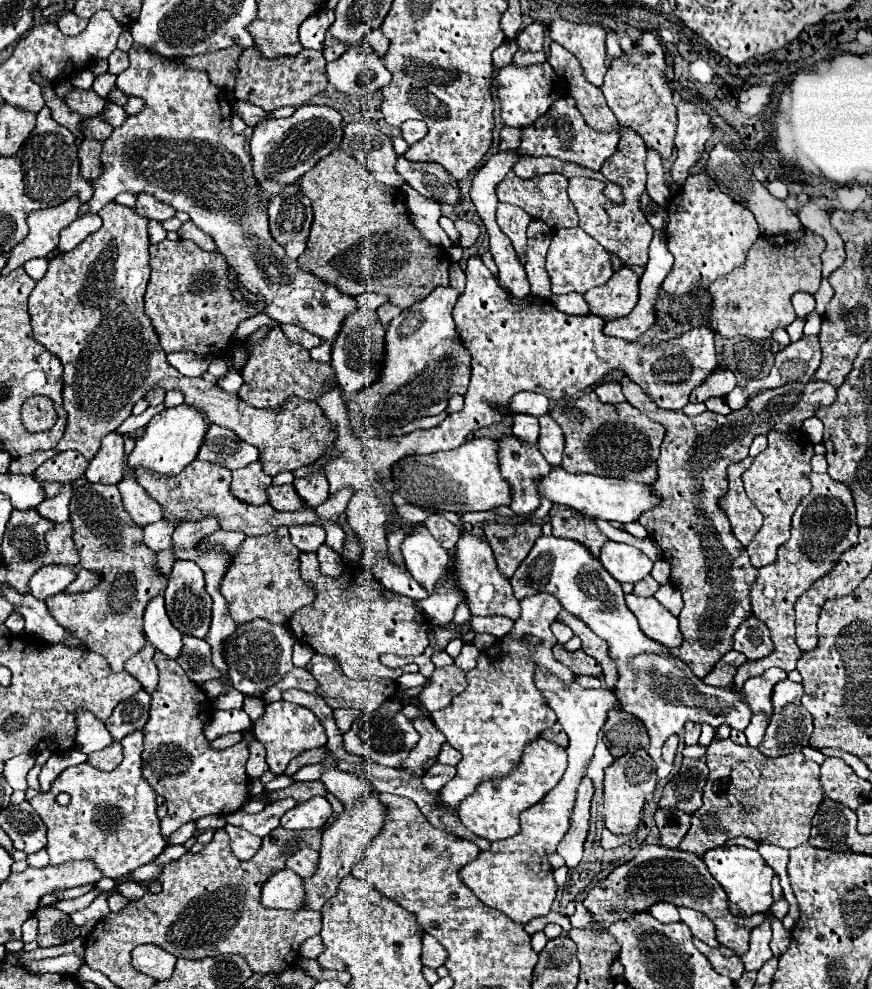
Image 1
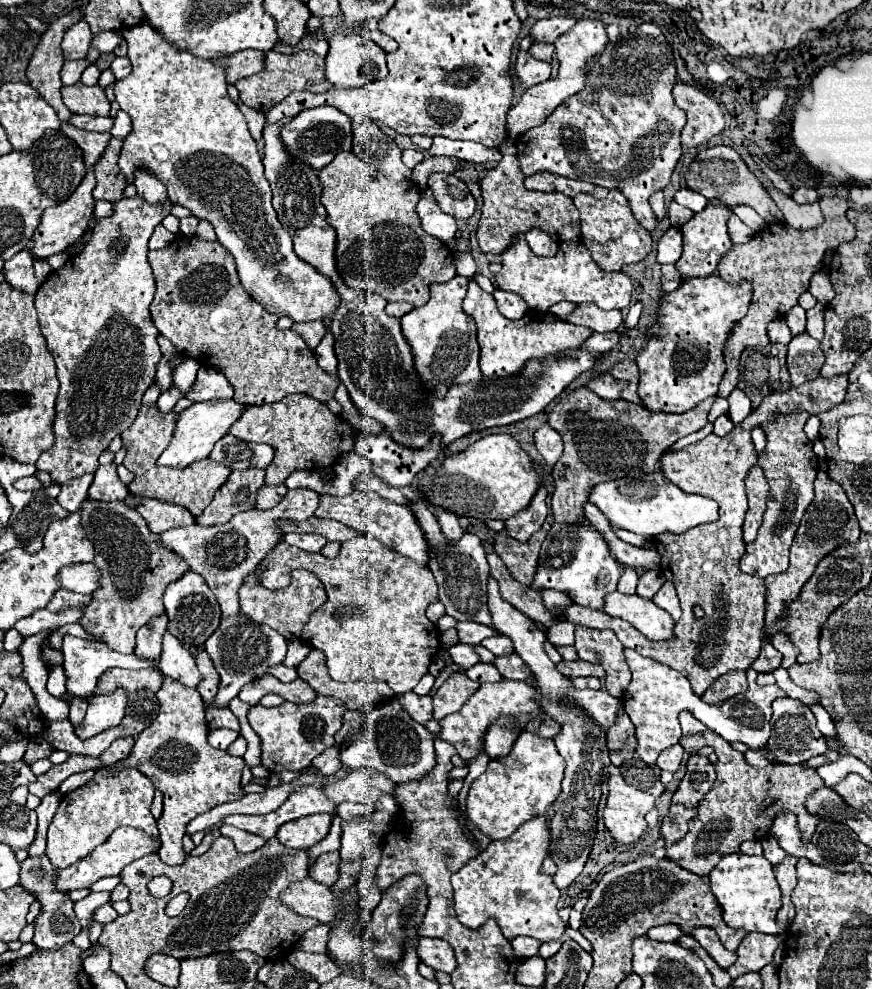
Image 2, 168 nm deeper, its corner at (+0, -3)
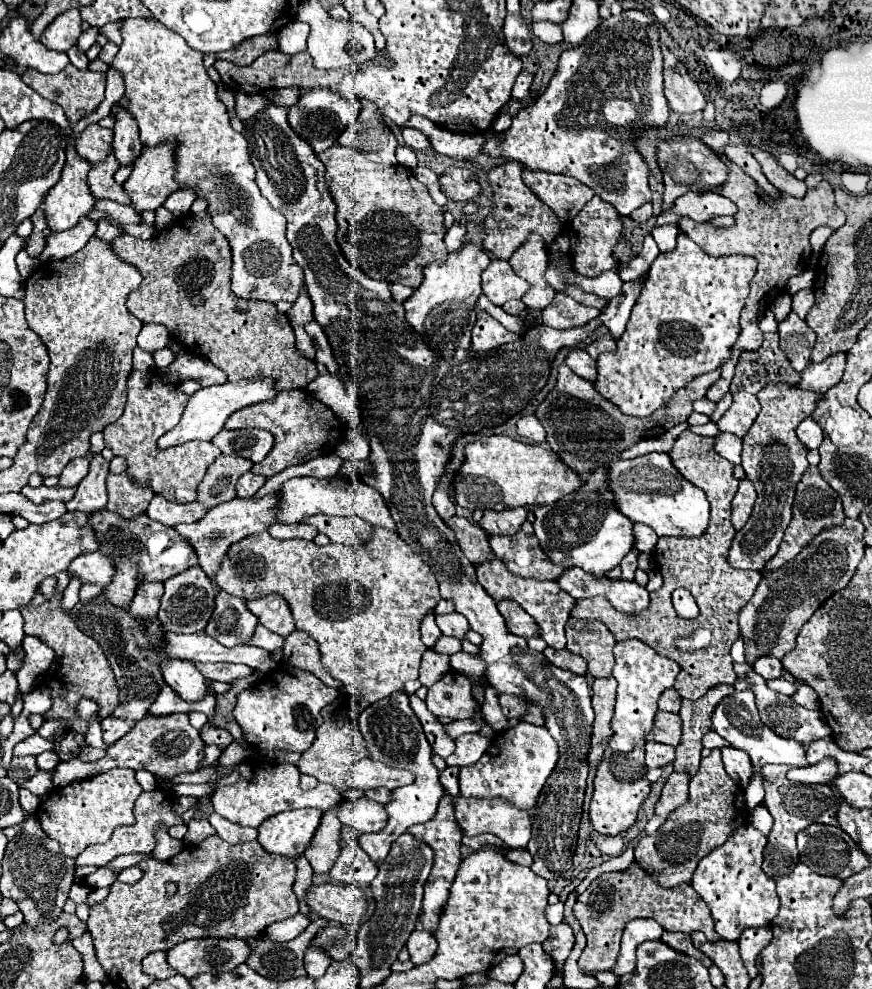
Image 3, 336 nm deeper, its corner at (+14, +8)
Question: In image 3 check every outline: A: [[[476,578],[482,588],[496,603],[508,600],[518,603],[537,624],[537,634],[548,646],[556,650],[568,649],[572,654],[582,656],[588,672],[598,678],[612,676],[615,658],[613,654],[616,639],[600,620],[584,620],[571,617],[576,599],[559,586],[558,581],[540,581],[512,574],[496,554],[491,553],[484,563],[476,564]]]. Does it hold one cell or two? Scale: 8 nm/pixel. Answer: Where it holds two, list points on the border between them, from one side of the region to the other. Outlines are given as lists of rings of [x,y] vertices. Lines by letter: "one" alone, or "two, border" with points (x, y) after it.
A: two, border (571, 617), (564, 627), (566, 648)

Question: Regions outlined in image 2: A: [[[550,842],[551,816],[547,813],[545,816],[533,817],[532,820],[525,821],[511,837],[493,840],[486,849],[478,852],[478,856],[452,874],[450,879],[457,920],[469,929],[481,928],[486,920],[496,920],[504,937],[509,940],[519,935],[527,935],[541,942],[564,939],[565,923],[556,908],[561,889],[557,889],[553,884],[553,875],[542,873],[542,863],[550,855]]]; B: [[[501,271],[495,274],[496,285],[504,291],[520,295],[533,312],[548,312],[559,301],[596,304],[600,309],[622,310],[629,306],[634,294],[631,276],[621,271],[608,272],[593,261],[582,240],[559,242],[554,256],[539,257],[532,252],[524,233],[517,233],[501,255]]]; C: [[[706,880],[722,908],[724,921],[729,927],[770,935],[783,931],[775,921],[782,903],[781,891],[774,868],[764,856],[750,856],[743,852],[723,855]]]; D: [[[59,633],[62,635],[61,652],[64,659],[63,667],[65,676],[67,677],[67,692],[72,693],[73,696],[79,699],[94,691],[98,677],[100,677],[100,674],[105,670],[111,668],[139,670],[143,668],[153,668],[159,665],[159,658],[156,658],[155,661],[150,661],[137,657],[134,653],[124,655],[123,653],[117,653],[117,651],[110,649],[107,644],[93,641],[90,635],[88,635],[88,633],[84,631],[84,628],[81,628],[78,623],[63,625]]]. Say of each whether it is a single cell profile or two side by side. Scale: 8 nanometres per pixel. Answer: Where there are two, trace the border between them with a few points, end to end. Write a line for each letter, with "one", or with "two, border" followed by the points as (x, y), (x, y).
A: one
B: one
C: one
D: two, border (62, 635), (68, 633), (81, 638), (91, 639)

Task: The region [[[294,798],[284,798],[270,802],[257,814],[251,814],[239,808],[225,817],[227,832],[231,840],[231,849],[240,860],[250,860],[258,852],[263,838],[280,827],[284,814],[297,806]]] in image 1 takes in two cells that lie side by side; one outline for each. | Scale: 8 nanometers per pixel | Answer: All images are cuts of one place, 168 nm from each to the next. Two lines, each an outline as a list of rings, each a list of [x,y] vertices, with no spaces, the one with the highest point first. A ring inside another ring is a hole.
[[[294,798],[276,800],[276,802],[268,803],[266,808],[257,814],[251,814],[243,808],[239,808],[236,812],[227,814],[225,821],[231,826],[239,826],[239,828],[244,828],[255,836],[264,838],[271,834],[272,830],[280,827],[284,814],[297,806],[298,803]]]
[[[226,823],[223,829],[227,832],[231,840],[232,852],[238,859],[250,860],[250,858],[256,855],[263,841],[261,836],[255,836],[255,834],[244,830],[244,828],[231,826],[228,823]]]

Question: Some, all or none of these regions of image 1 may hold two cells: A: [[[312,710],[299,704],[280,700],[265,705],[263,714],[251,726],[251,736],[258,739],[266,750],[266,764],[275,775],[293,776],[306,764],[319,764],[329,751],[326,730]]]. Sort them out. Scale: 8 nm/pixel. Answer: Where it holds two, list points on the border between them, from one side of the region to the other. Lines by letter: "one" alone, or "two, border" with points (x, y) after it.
A: two, border (324, 745), (305, 749), (287, 765), (283, 770), (284, 772)

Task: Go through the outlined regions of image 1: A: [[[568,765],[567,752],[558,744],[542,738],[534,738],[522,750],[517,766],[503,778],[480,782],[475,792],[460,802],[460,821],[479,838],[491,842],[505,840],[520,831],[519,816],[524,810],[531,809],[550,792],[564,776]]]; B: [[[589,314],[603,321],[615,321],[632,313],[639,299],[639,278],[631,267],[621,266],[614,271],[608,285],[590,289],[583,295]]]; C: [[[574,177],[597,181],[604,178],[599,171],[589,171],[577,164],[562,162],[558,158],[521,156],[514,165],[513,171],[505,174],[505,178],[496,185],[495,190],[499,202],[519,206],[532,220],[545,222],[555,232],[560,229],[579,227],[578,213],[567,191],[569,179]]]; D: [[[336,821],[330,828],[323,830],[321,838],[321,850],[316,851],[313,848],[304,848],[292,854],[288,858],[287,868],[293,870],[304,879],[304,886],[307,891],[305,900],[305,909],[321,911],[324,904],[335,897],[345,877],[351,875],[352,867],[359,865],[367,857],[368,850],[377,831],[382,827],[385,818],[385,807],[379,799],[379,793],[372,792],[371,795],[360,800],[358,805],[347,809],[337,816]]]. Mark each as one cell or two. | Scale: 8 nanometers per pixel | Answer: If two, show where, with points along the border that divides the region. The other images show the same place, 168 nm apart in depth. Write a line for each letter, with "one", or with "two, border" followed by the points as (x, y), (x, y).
A: one
B: one
C: two, border (512, 171), (528, 180), (550, 172), (560, 173), (568, 179)
D: two, border (319, 851), (318, 865), (314, 873), (305, 878)

